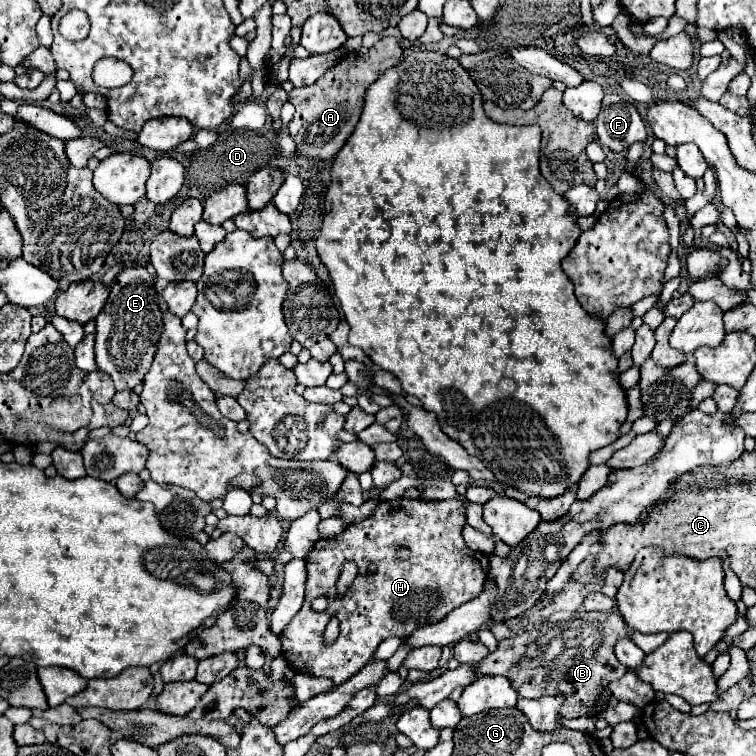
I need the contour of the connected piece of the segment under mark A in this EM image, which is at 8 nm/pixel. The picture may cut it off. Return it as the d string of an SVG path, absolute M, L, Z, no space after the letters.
M384 36L380 38L374 48L368 54L358 54L358 52L350 52L346 54L334 68L330 68L324 76L320 76L314 84L310 86L302 86L302 88L294 88L288 96L288 100L296 106L296 114L292 118L292 122L288 124L288 130L296 142L296 150L298 154L304 156L312 156L312 158L326 158L326 156L334 156L338 154L338 148L342 148L348 140L348 136L354 132L360 114L362 114L362 106L364 106L364 94L368 90L368 86L372 82L376 82L388 68L394 68L402 58L402 48L398 46L396 38L392 36Z

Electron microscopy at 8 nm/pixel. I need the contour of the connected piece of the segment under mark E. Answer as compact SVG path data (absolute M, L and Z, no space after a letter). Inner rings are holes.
M142 266L126 268L108 288L110 288L110 296L106 300L106 306L96 318L96 364L102 372L110 374L116 390L132 390L136 384L142 382L144 374L148 372L156 352L158 336L162 334L162 314L158 308L158 292L150 272Z

